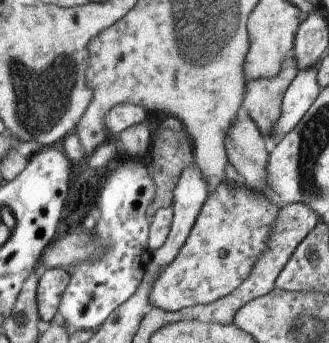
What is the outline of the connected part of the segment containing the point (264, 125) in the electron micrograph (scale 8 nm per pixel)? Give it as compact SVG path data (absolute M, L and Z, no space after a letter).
M289 54L289 57L282 62L277 77L268 80L255 79L246 83L242 105L249 111L250 118L267 141L271 141L270 130L274 129L274 123L281 113L284 93L297 72L296 61Z

